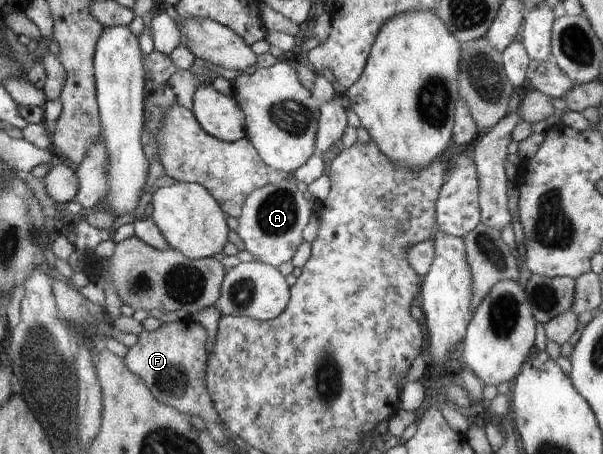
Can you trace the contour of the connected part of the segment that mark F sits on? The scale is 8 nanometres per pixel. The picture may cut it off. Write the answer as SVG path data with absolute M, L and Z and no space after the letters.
M192 317L161 323L155 331L143 329L136 344L128 348L123 359L126 368L136 373L152 396L162 404L191 417L199 416L204 421L221 422L205 385L208 356L204 347L206 338L206 329Z

